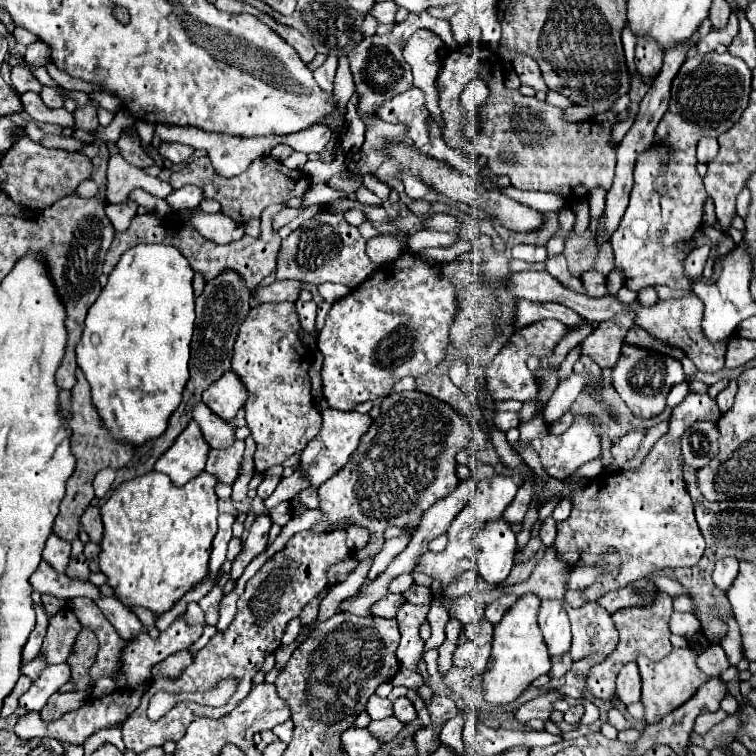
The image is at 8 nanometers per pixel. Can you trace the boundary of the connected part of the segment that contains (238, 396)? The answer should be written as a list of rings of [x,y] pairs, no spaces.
[[[230,370],[224,374],[224,378],[216,380],[212,386],[208,386],[202,394],[202,402],[220,418],[226,422],[232,422],[236,412],[246,402],[246,390],[244,384],[236,378],[236,374]]]

